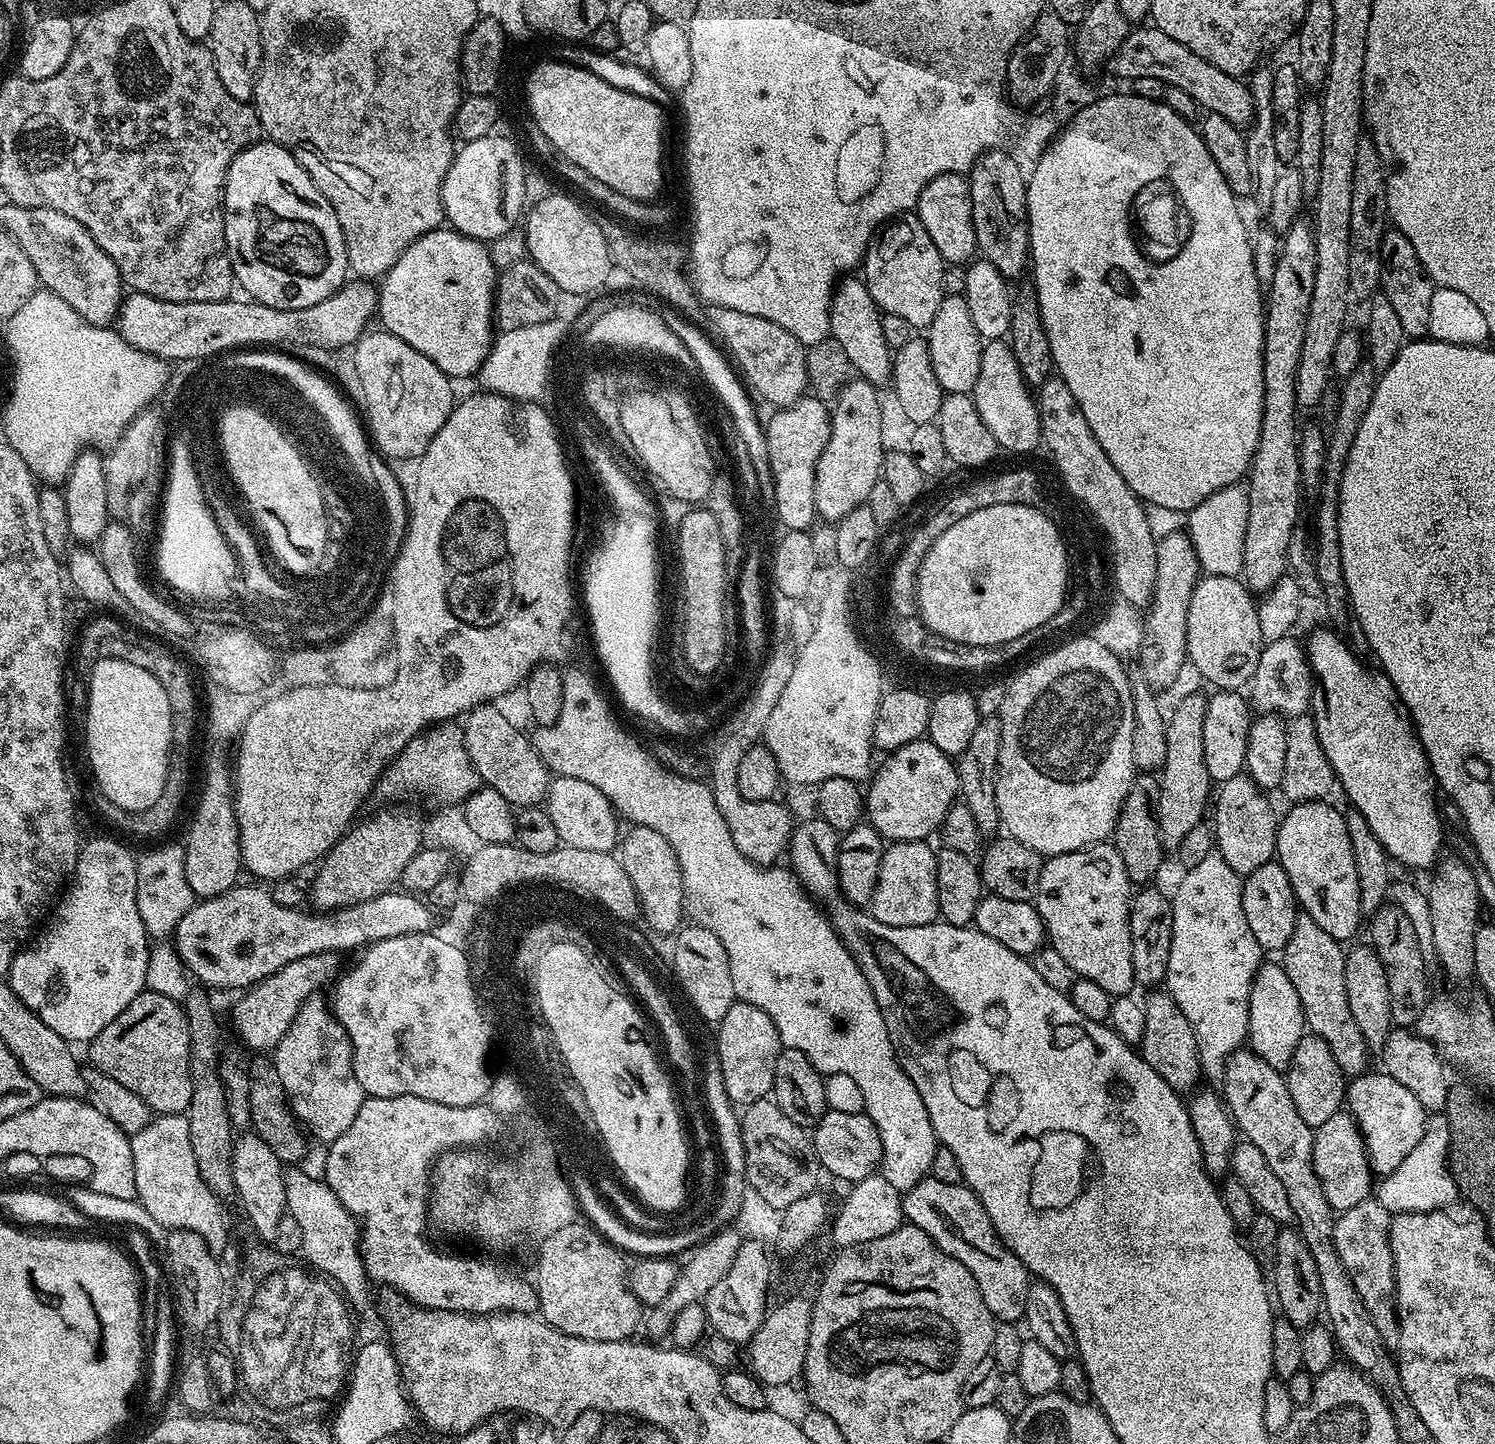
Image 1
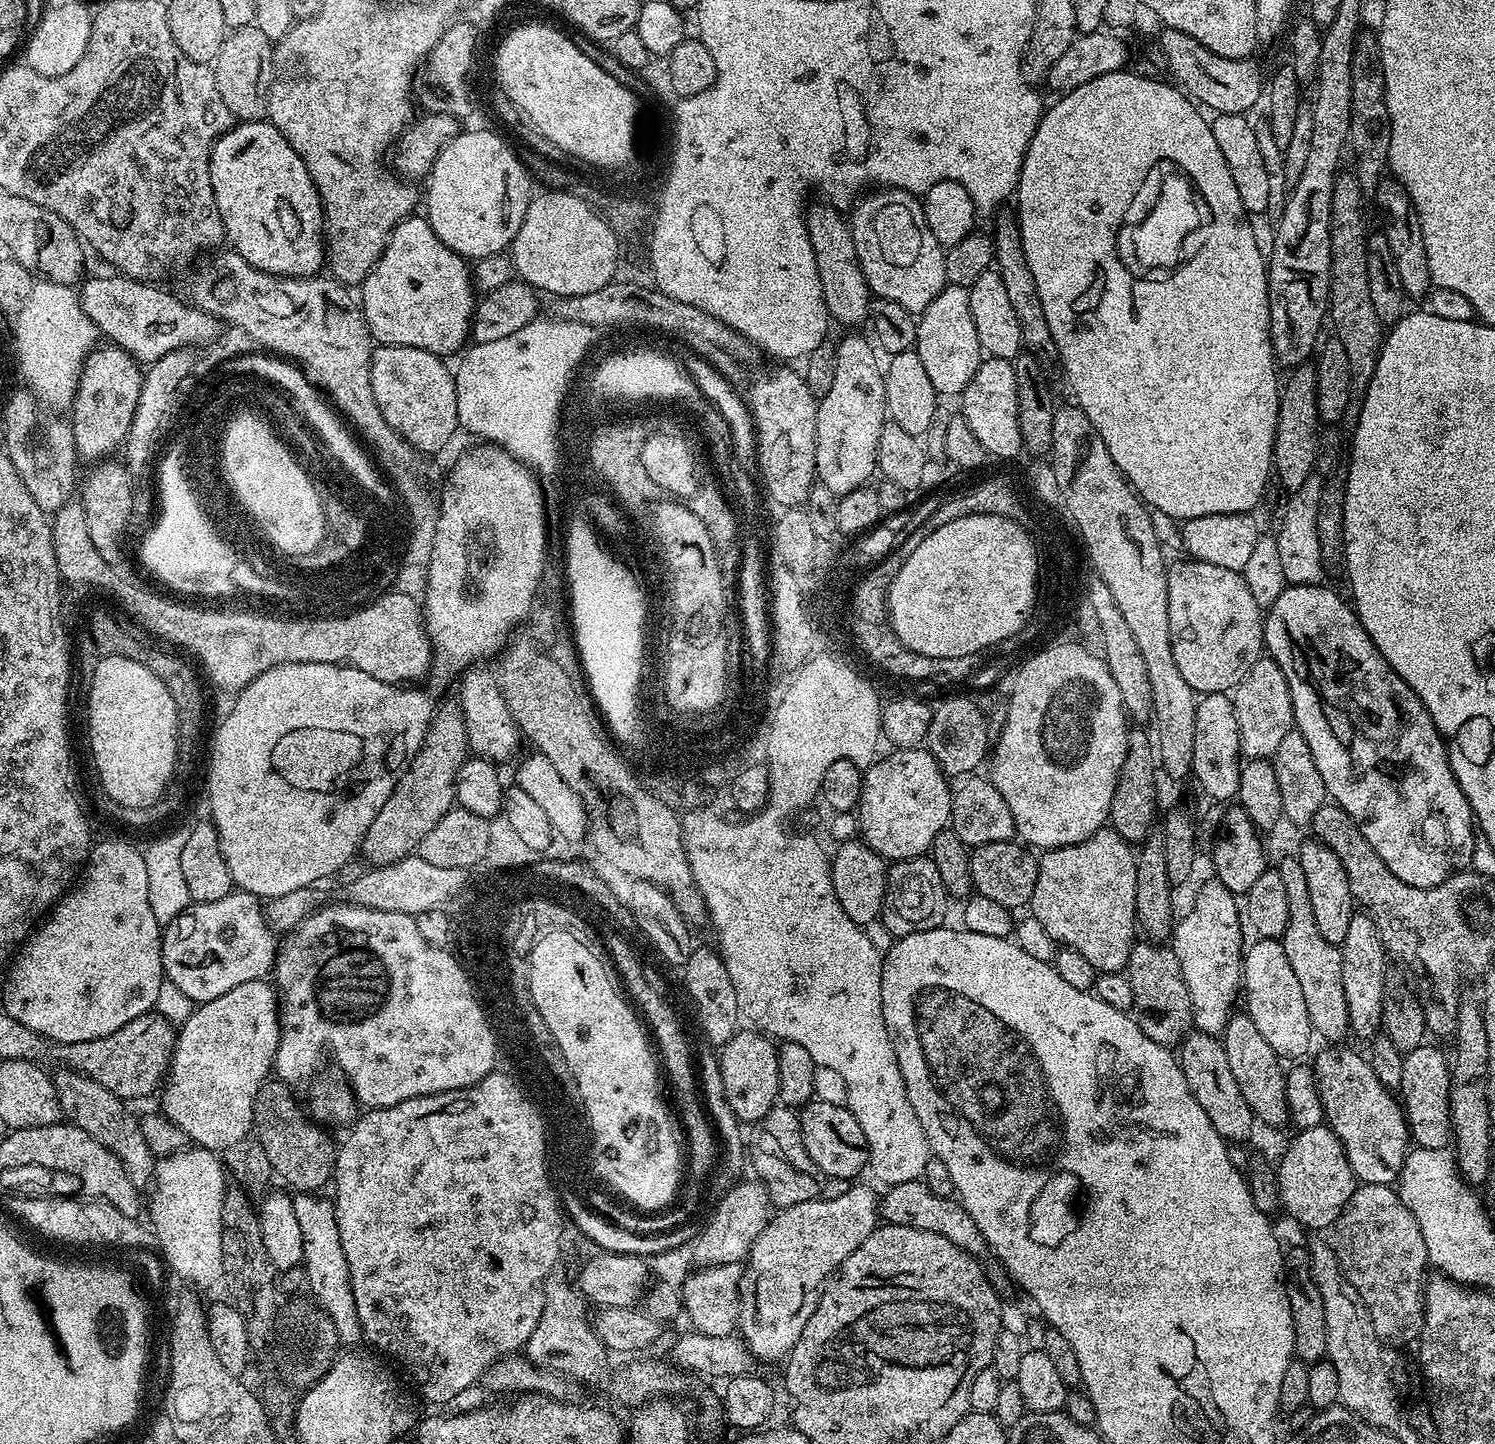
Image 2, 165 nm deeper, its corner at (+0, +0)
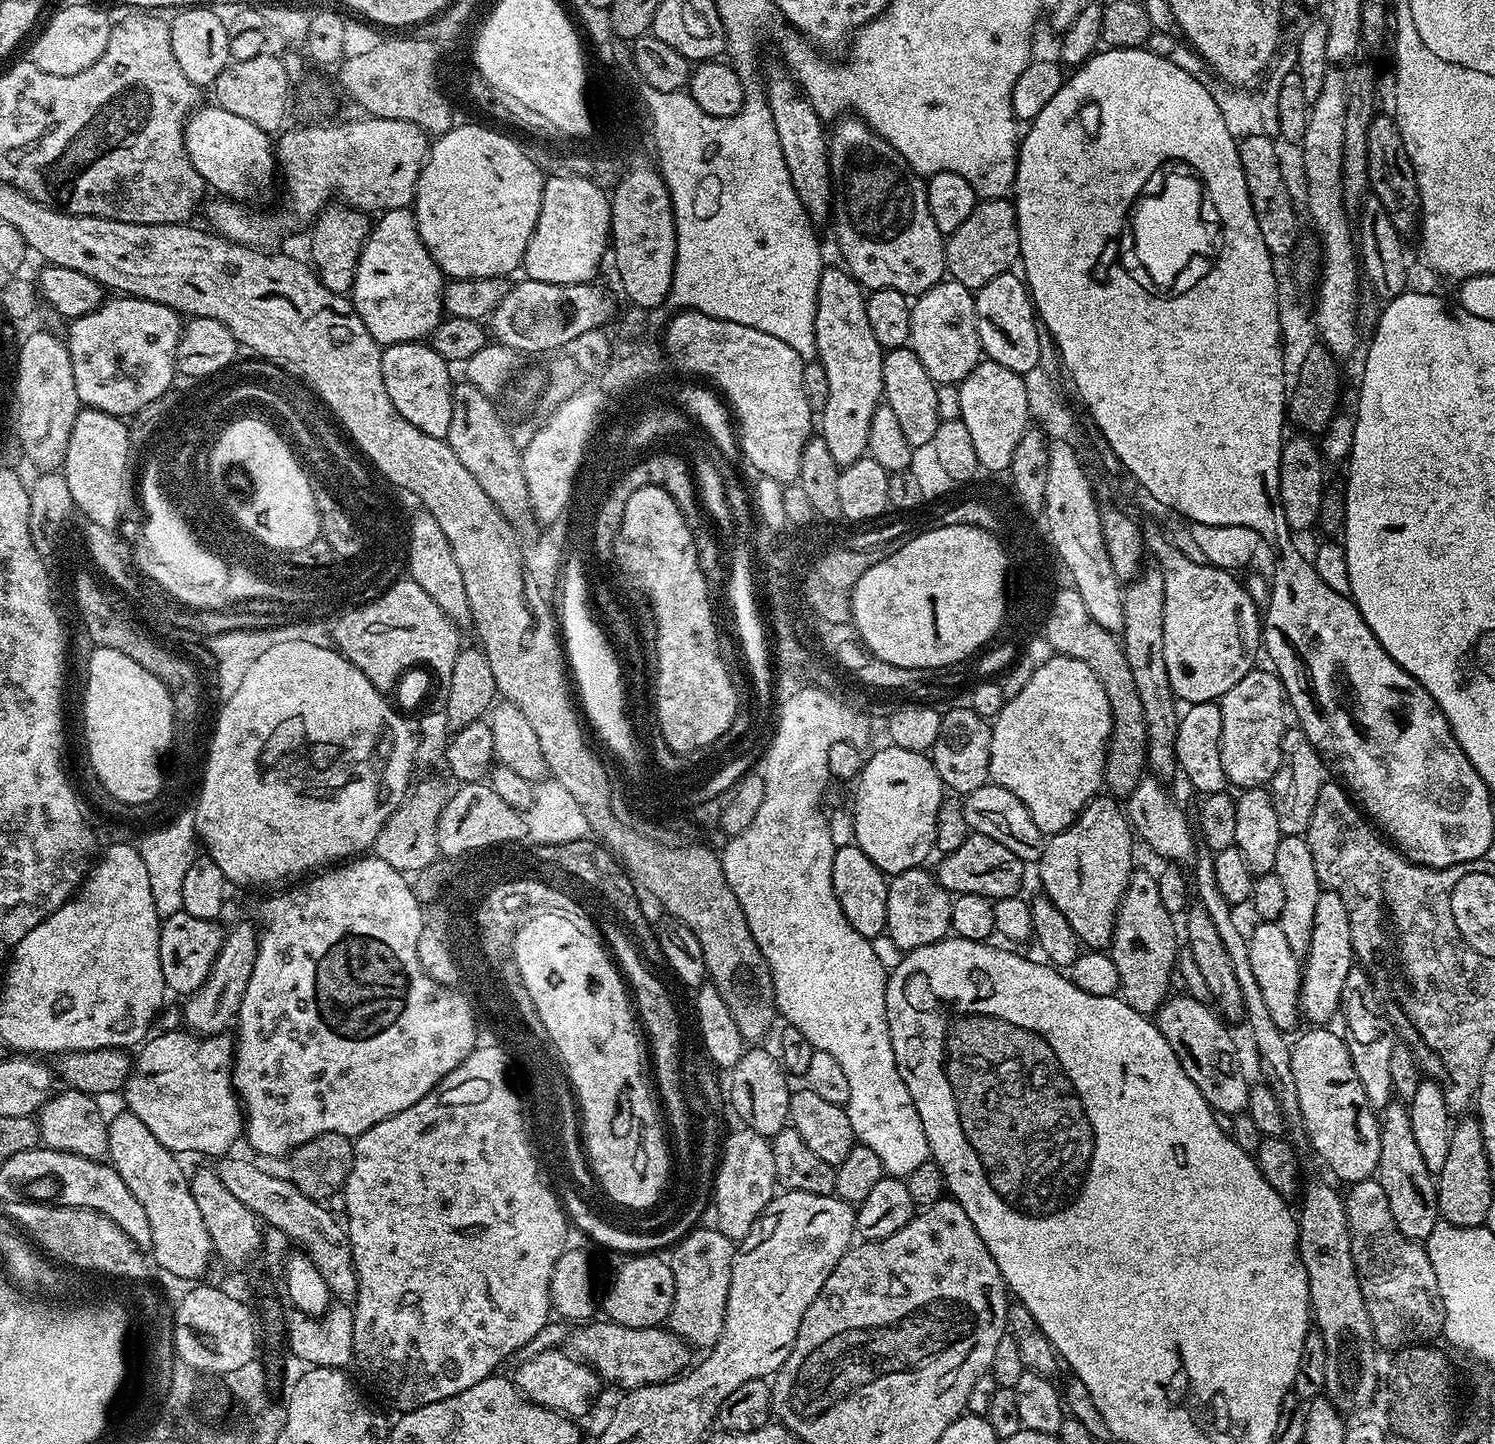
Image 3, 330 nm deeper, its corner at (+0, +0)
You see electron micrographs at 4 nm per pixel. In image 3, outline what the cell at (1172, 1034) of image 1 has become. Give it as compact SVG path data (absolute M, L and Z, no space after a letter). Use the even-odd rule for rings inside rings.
M1133 871L1116 915L1110 955L1114 966L1118 966L1119 995L1143 1016L1151 1017L1170 995L1168 987L1178 964L1175 922L1162 904L1157 877L1153 873Z

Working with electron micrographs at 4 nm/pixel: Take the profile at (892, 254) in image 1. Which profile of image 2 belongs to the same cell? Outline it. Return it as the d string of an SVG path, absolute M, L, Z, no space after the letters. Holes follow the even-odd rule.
M884 188L869 191L851 212L850 227L854 246L858 250L858 262L866 274L868 289L872 291L873 297L898 302L898 306L906 306L906 310L913 314L924 312L926 306L930 306L930 302L938 298L940 291L948 284L948 279L944 261L946 249L938 242L938 238L934 238L924 217L923 203L913 193L903 192L900 188Z

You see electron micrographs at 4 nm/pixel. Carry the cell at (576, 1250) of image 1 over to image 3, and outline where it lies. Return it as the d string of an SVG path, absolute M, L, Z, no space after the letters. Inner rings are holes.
M549 1350L535 1355L530 1362L515 1369L514 1383L521 1396L534 1404L541 1404L555 1412L562 1412L569 1418L581 1418L592 1408L596 1395L600 1392L602 1381L593 1368L573 1358L564 1350Z

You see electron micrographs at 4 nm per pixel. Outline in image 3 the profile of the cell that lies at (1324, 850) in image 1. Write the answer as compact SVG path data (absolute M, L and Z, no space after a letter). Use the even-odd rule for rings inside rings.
M1321 891L1318 906L1314 909L1314 934L1310 950L1302 964L1300 981L1300 1011L1305 1021L1316 1026L1329 1023L1332 1015L1341 1011L1340 995L1342 986L1346 986L1346 974L1354 966L1352 939L1350 938L1350 914L1346 914L1346 905L1336 892Z

